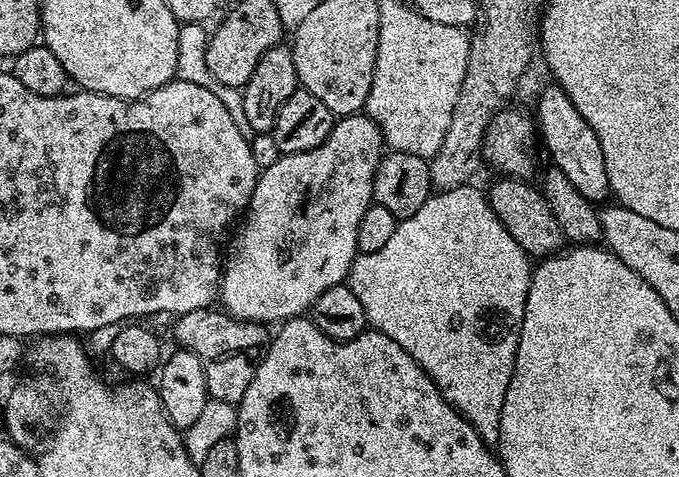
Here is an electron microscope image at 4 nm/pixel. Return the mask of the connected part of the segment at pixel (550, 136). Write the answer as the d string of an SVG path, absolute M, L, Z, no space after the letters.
M555 82L549 85L549 88L541 90L540 101L536 104L536 112L534 111L539 139L540 136L544 139L544 144L552 155L551 163L558 170L562 170L566 178L570 178L574 190L578 190L582 198L593 202L607 201L610 196L610 185L606 178L606 162L602 158L602 146L598 142L598 134L594 134L586 118L578 114L574 102L570 102L570 98L562 91L560 85Z

